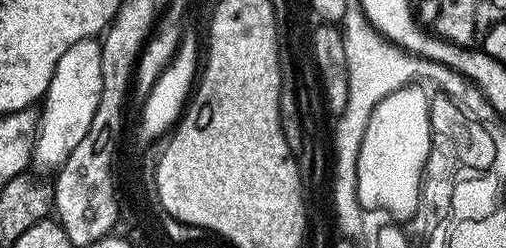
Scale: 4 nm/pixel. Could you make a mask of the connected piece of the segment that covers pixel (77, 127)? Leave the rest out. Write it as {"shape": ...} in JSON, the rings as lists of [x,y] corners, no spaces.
{"shape":[[[96,38],[78,40],[78,44],[70,44],[62,60],[58,60],[47,95],[39,107],[35,161],[53,168],[63,166],[70,152],[78,148],[82,136],[86,136],[90,129],[90,120],[94,120],[94,112],[98,112],[98,100],[102,100],[100,42]]]}

